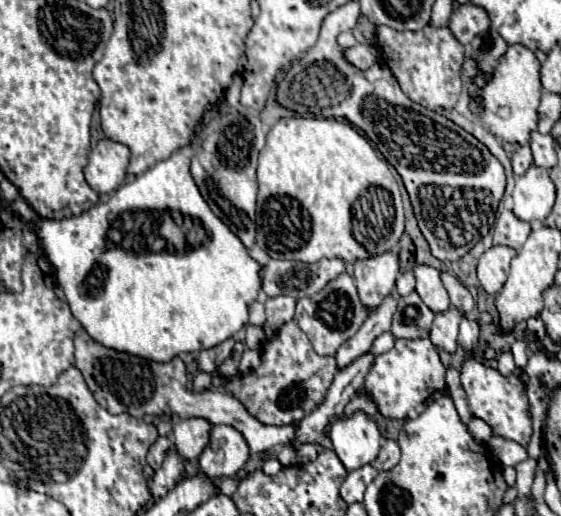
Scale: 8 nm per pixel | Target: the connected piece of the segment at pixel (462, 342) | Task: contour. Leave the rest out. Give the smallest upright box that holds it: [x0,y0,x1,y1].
[458,317,532,447]

